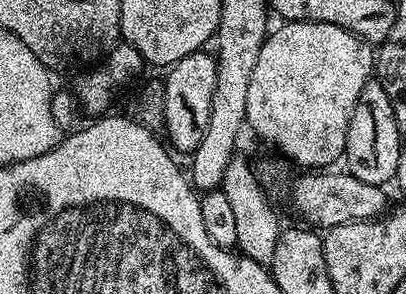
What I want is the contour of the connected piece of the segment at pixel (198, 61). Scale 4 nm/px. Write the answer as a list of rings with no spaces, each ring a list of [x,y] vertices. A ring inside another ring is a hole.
[[[208,51],[191,53],[186,55],[186,59],[171,66],[167,73],[168,78],[164,81],[164,93],[162,92],[162,129],[163,132],[168,132],[173,145],[171,148],[177,154],[190,155],[198,147],[198,143],[202,143],[202,135],[206,135],[206,123],[210,123],[210,99],[214,95],[216,82],[216,59]]]

